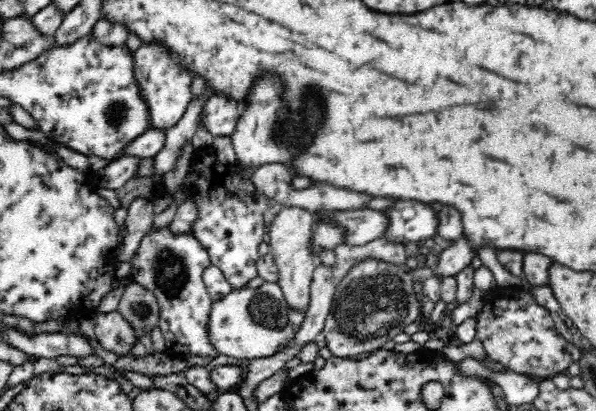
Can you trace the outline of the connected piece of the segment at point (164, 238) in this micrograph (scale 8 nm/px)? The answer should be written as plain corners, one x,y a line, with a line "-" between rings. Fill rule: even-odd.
169,226
156,230
151,227
144,233
139,247
130,257
130,261
131,272
128,280
137,282
139,285
150,289
156,295
160,311
158,326
165,339
168,355
181,356
185,353
190,353
191,356
201,355
211,359
216,358
219,353
211,345
208,338
209,312
214,301
207,291
202,276
205,269
212,263
207,249
203,248
193,231
189,230
186,233
176,235
171,232

